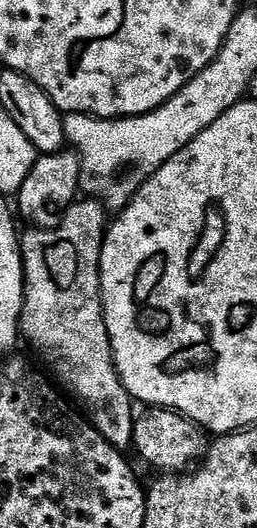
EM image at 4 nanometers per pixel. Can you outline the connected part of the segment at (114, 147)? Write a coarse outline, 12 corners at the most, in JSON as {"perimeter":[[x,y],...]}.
{"perimeter":[[193,78],[131,118],[68,114],[88,187],[160,169],[232,104]]}

